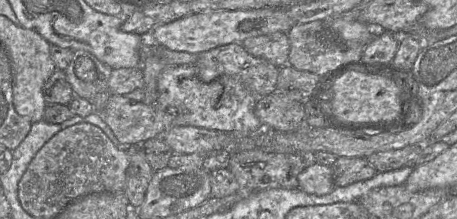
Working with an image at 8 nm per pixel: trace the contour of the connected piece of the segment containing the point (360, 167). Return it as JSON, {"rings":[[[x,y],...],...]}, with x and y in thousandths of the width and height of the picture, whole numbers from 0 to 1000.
{"rings":[[[740,712],[724,758],[733,849],[759,849],[814,813],[825,776],[801,721]]]}

